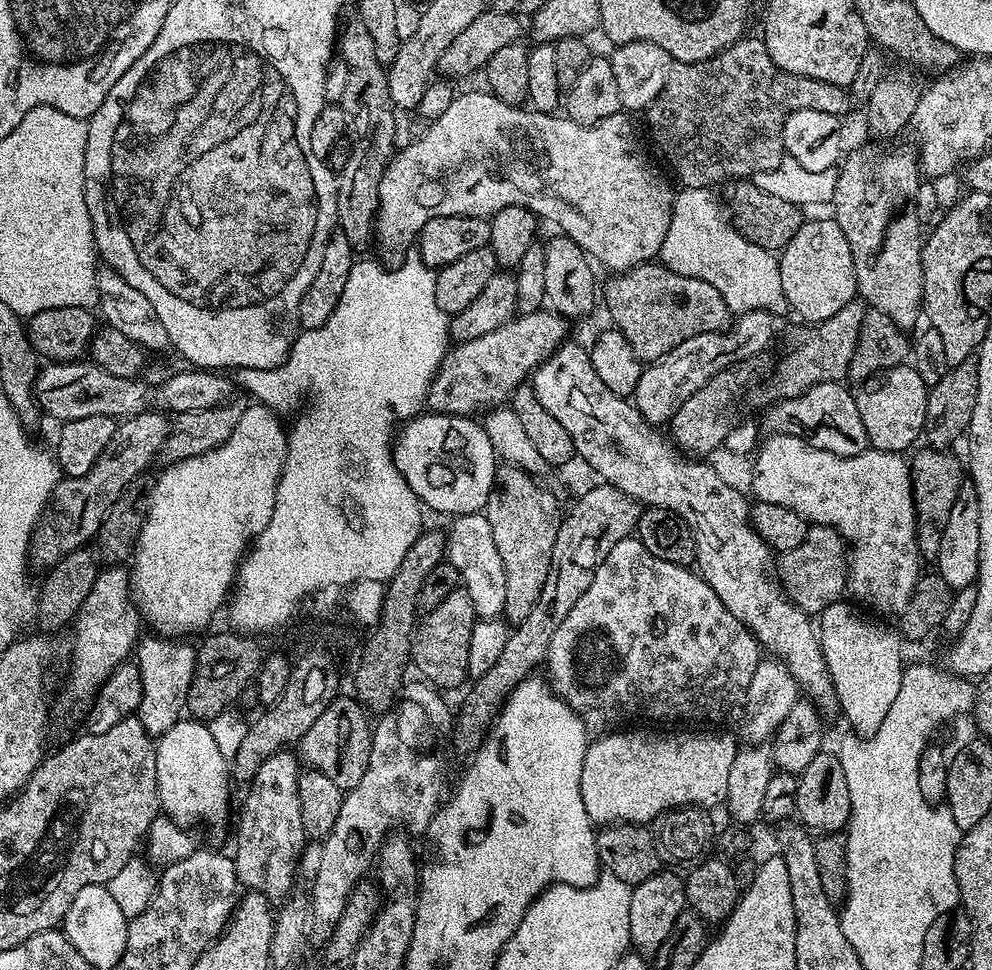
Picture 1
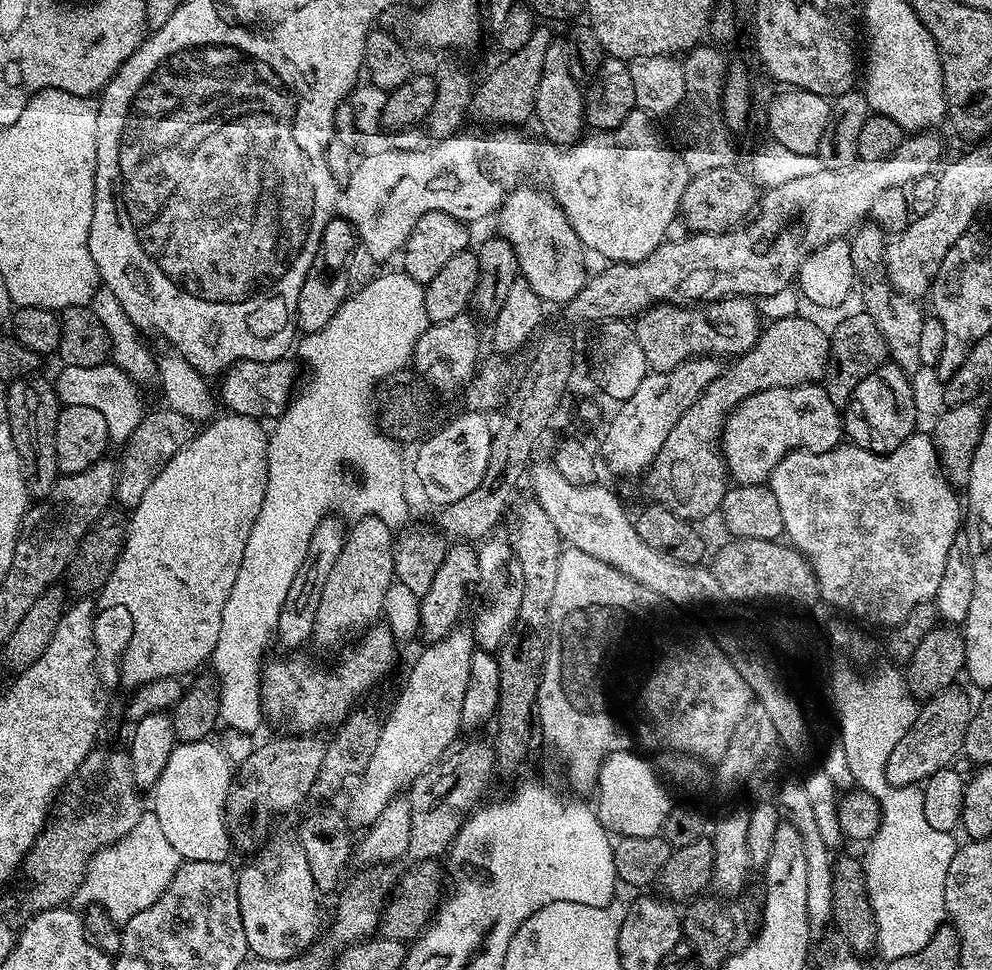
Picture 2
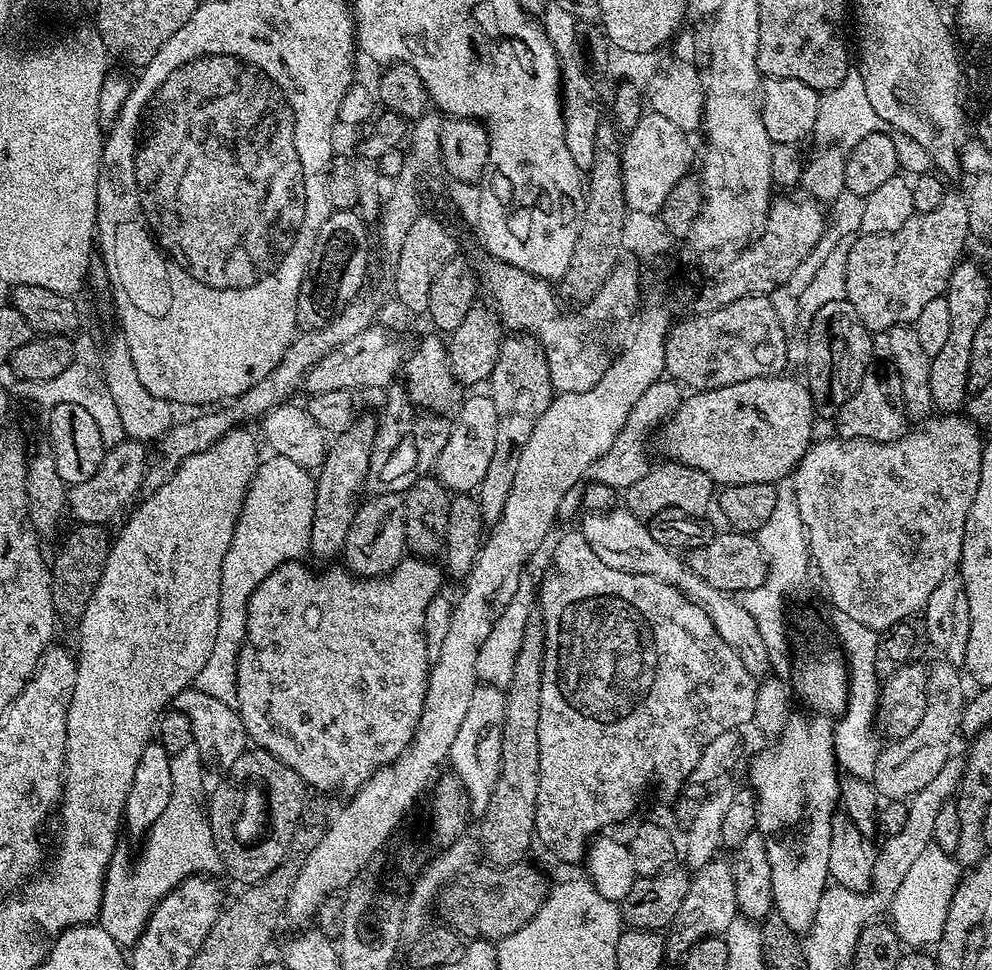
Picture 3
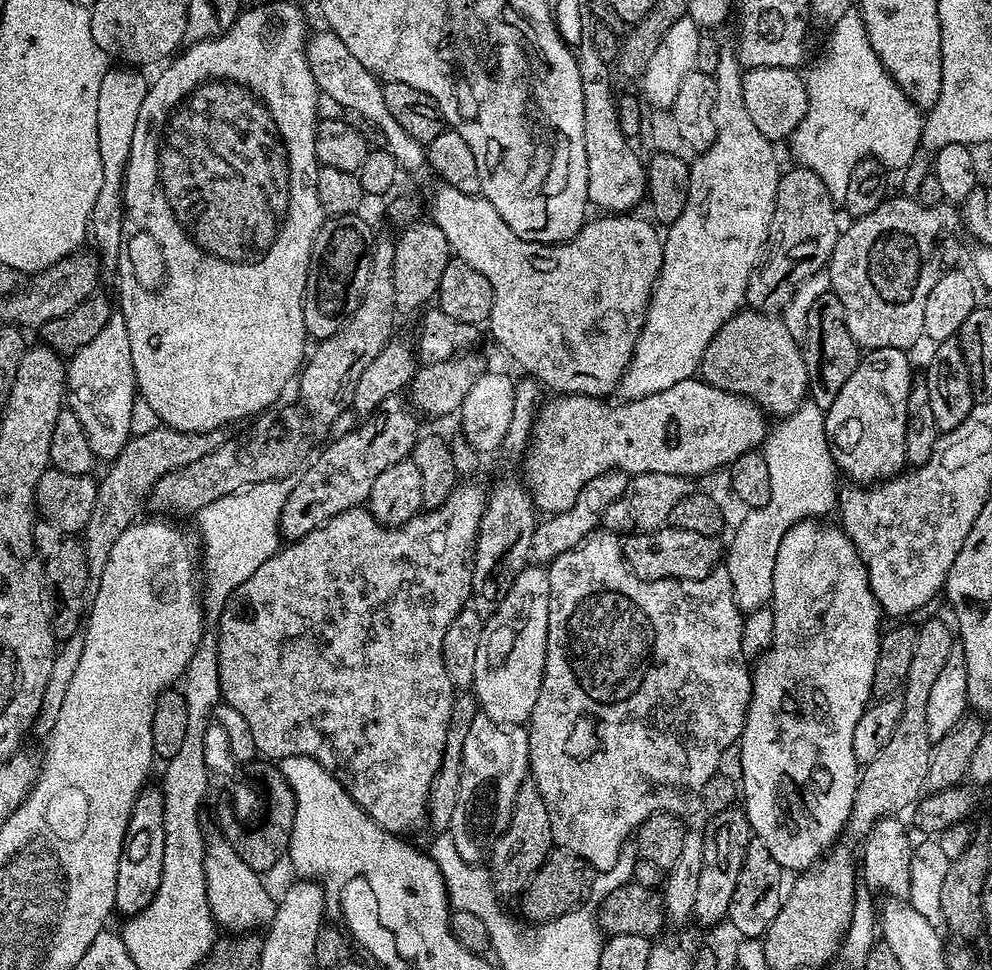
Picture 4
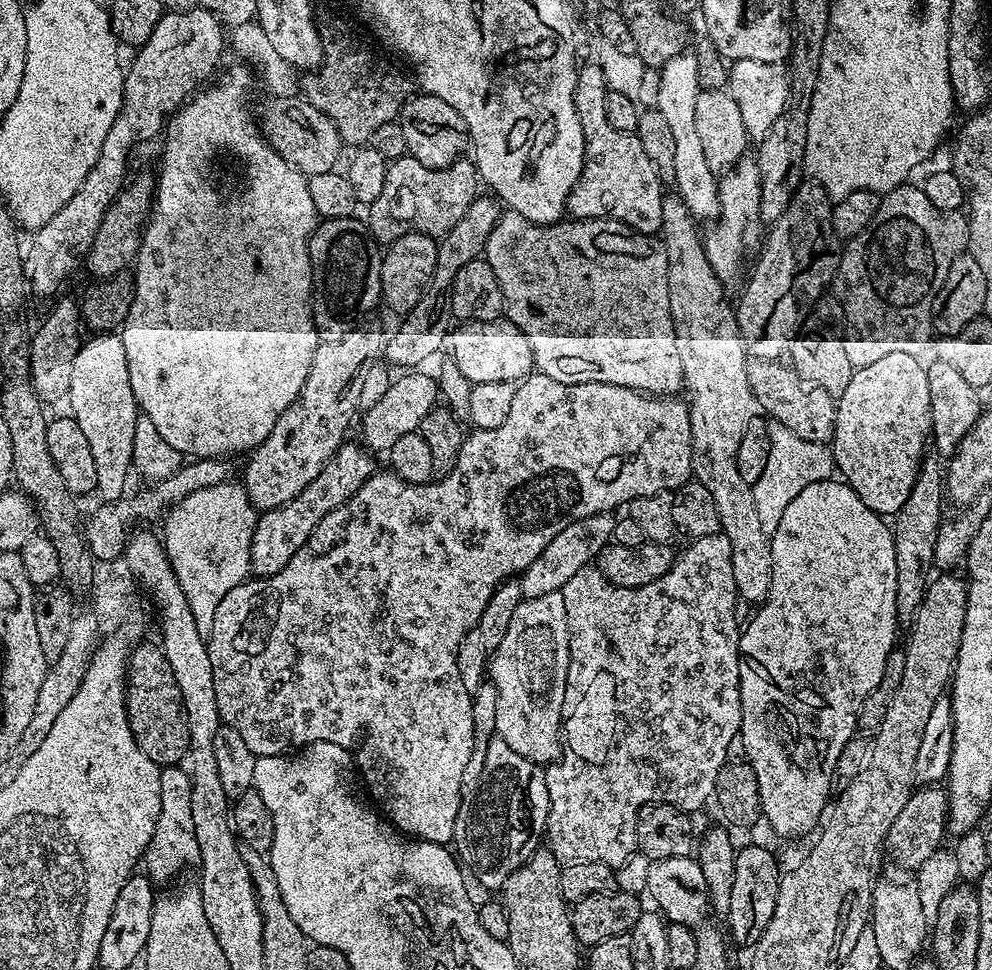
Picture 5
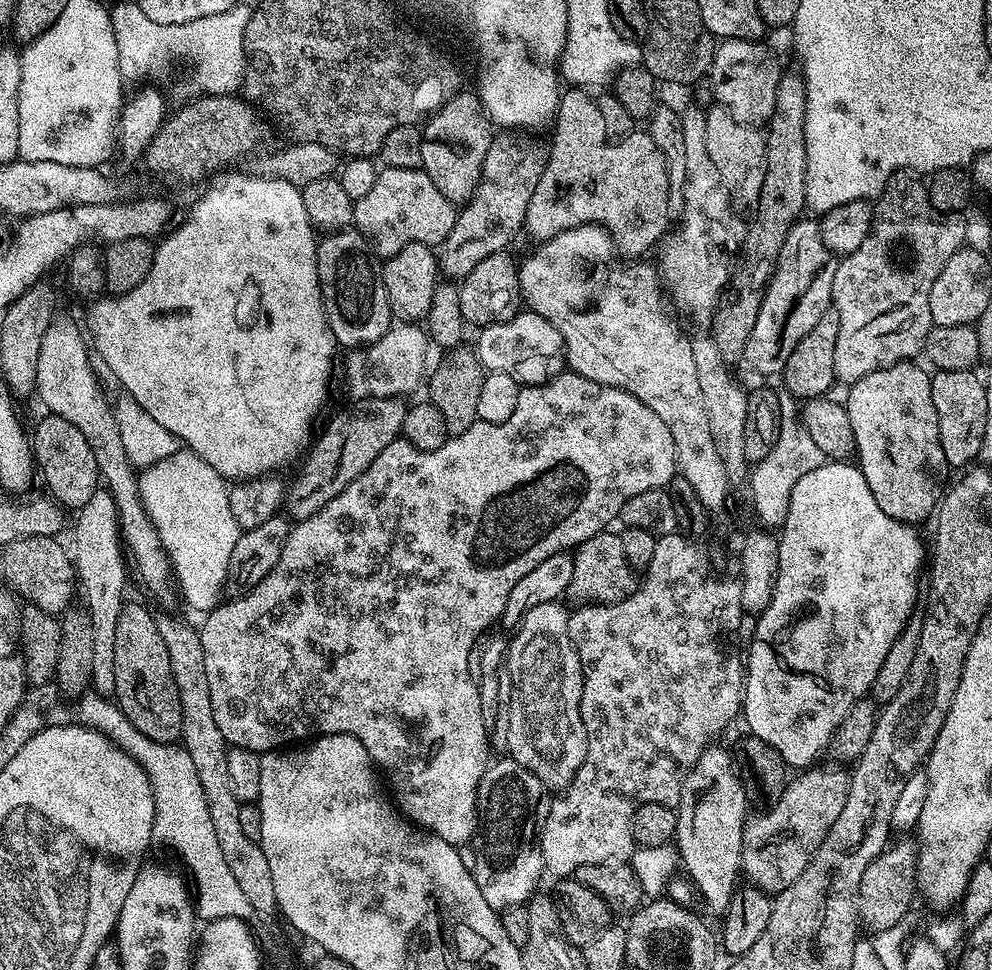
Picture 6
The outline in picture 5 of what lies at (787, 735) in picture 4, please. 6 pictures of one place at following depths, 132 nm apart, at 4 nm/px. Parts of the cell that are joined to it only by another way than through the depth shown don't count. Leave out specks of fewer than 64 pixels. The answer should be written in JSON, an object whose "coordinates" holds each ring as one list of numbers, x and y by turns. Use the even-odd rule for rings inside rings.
{"coordinates":[[829,478,822,482,814,482,810,486,806,486,806,490,802,490,802,494,798,494,798,498,794,498,794,502,790,502,790,506,786,506,786,511,782,513,782,522,778,522,778,530,771,533,770,539,772,541,772,585,768,591,768,599,753,611,756,613,753,614,752,621,749,624,745,623,740,633,740,701,742,702,742,722,740,723,738,740,739,743,744,743,744,752,748,755,745,756,747,763,752,765,754,774,758,778,760,810,766,824,768,820,769,826,776,828,776,832,780,836,800,836,803,832,810,831,812,827,815,829,821,823,822,817,829,807,830,797,833,795,832,780,834,781,834,777,836,776,836,763,840,760,840,755,846,746,846,742,850,742,850,738,857,731,856,715,860,713,860,707,866,698,866,694,870,694,870,690,874,690,874,686,878,686,878,682,882,682,882,670,886,670,886,658,897,647,896,627,898,627,898,621,896,618,896,591,898,590,898,566,894,562,894,538,892,537,889,521,885,517,879,516,874,510,870,510,870,506,866,506,866,502,862,502,858,498,858,494,854,489,850,485,845,484,843,479,840,478]]}

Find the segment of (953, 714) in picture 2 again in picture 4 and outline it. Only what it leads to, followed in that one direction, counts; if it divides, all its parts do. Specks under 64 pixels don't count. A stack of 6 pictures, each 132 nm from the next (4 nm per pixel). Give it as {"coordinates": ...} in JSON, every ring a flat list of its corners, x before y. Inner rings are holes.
{"coordinates":[[928,620,924,625,919,625,914,659,910,661,910,674,906,674,902,689,904,709,898,730,894,730,894,738,886,742,886,750,882,750,882,754,878,754,878,758,874,758,874,762,859,773,854,806,846,825,847,835,867,837,877,820,900,814,907,804,907,808,915,805,925,791,924,783,928,777,934,743,926,730,926,698,930,698,930,690,954,643,954,632,949,628,940,620]]}

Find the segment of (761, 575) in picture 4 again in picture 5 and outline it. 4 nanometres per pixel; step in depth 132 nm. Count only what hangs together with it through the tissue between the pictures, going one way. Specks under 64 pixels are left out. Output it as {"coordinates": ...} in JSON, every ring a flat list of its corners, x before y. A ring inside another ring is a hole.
{"coordinates":[[772,422,770,430,770,459,766,461,766,470,762,470,762,478,752,485,754,506,758,509,758,518,762,522,762,530,773,533,778,530,778,522,782,522,782,513,786,506,806,490,814,482,822,482,833,475,831,451,818,442,806,442,806,438,798,438,798,434,790,434,786,426]]}

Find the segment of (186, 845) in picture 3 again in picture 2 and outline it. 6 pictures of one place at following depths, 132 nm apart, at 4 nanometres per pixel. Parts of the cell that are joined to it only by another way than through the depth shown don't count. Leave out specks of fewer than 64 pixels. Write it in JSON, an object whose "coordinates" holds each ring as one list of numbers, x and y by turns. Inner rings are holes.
{"coordinates":[[142,815,138,818,138,826,134,826,134,830,130,830,130,834,126,834,109,848,101,848,99,852,96,852,88,864,84,881,78,886,74,897,75,903,101,908,112,919,113,924,122,926,126,922,130,922,130,918,134,918,134,914,142,914,142,910,154,906,154,902,158,902,158,898,162,898,166,886,170,886,181,863,182,859,178,851,170,846,169,839,162,834,162,826,159,825,156,815]]}

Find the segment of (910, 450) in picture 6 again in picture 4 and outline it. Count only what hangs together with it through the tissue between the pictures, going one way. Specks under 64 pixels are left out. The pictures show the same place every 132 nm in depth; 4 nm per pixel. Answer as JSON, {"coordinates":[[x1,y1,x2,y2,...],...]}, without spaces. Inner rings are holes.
{"coordinates":[[874,348,861,355,854,374,846,381,846,386,838,390,834,406,826,409,824,425,826,438,830,446,832,461,837,469,849,476,849,481,860,486,871,486,882,480,891,480,901,475,906,461,906,398,910,398,912,381,912,364,908,361,909,353,903,348]]}

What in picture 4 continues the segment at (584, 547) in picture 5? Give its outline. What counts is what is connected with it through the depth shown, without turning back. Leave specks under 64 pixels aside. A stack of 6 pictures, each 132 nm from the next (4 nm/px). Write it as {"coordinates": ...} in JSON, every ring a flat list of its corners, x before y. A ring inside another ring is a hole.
{"coordinates":[[607,472,586,482,586,486,582,486,578,498,574,498,574,504,570,506,570,510,549,515,537,523,532,539,531,559,547,566,562,554,573,552,575,548,580,547,593,532,600,528,600,519,606,506,610,506,610,502,615,500,624,499,624,491,629,479,627,472]]}

